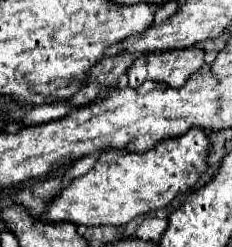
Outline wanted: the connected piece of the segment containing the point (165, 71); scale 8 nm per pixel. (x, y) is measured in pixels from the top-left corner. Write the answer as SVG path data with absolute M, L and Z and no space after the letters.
M198 47L144 53L128 69L128 85L140 87L144 81L150 79L166 83L170 87L180 87L202 65L204 65L204 51Z

